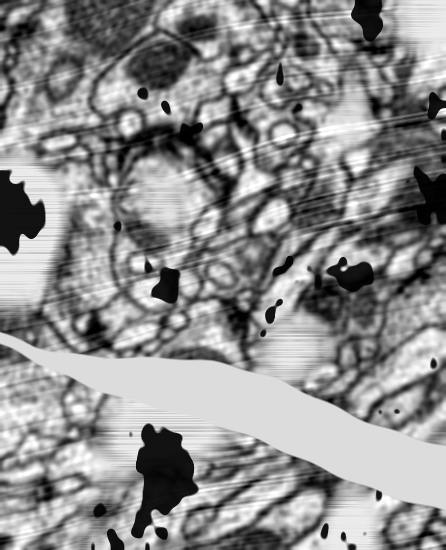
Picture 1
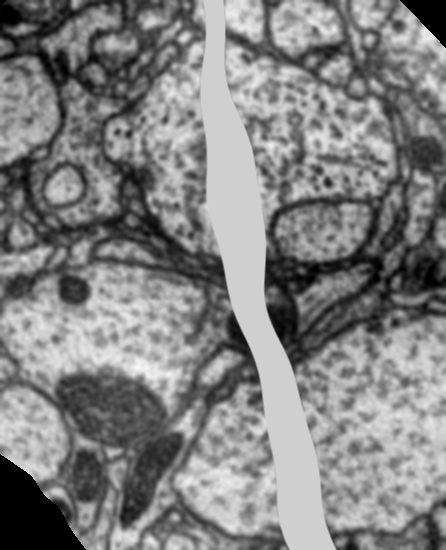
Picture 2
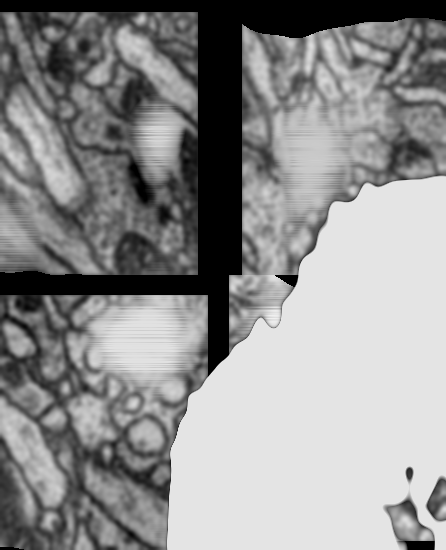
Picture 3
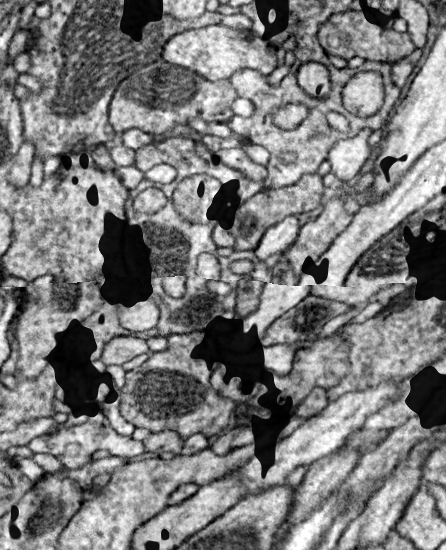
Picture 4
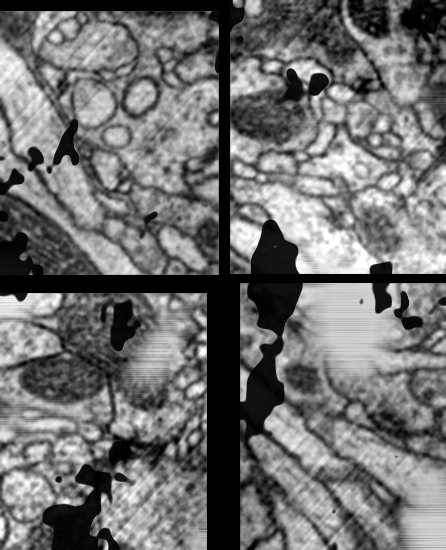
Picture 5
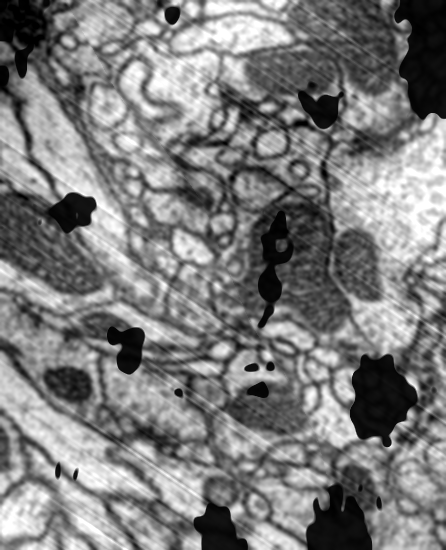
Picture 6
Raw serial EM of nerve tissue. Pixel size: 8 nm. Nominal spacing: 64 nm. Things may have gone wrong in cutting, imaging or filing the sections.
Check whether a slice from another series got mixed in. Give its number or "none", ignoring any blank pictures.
2

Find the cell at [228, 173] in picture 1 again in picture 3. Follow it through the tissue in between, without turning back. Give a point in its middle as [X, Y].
[96, 301]

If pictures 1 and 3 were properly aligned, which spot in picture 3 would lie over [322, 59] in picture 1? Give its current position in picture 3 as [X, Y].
[163, 404]

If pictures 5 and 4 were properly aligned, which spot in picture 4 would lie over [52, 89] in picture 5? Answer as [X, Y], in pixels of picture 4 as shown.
[405, 77]

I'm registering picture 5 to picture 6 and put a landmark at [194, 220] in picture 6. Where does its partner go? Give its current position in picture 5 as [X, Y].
[180, 216]

